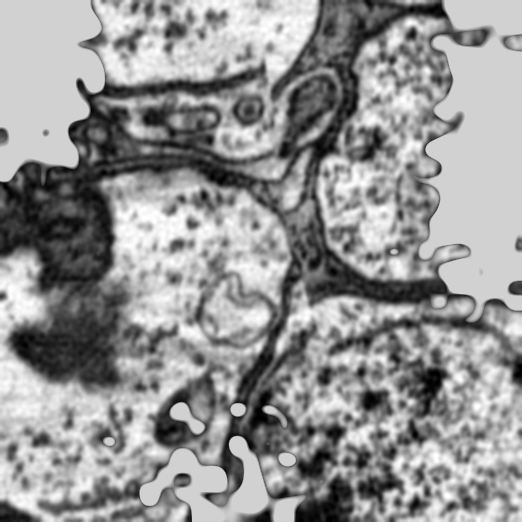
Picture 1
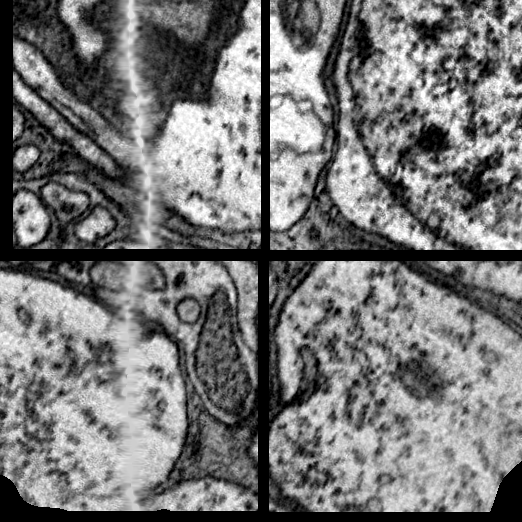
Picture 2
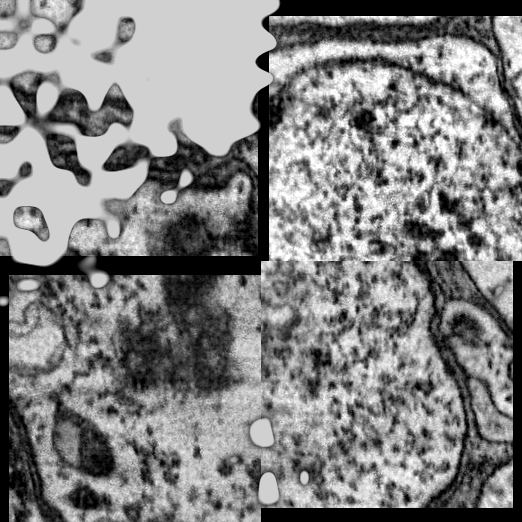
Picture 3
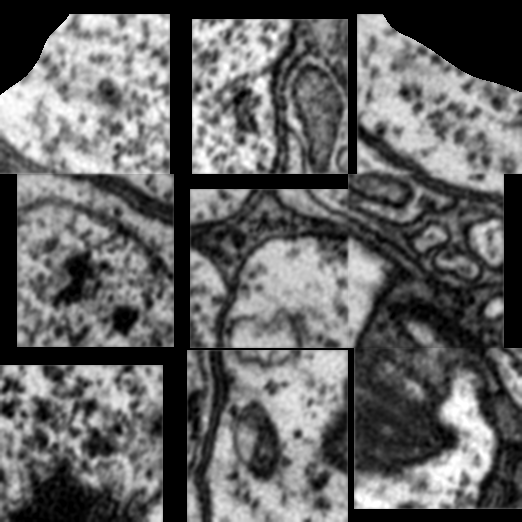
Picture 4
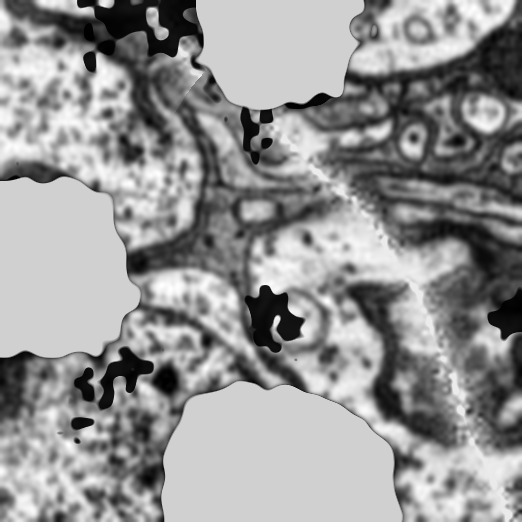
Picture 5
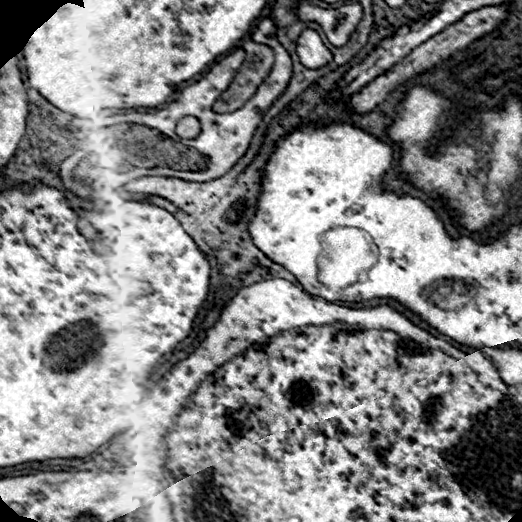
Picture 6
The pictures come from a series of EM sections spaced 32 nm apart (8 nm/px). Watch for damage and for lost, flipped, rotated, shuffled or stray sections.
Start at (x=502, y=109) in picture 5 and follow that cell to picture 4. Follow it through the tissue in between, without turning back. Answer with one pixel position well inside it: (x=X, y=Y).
(x=482, y=234)

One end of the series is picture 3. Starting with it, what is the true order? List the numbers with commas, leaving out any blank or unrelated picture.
3, 1, 4, 2, 6, 5

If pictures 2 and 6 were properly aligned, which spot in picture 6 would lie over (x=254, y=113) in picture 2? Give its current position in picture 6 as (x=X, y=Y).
(x=368, y=223)

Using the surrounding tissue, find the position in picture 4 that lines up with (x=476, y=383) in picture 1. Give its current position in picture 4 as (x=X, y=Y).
(x=40, y=255)

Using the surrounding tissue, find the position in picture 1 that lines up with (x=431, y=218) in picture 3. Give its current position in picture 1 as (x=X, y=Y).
(x=354, y=448)

